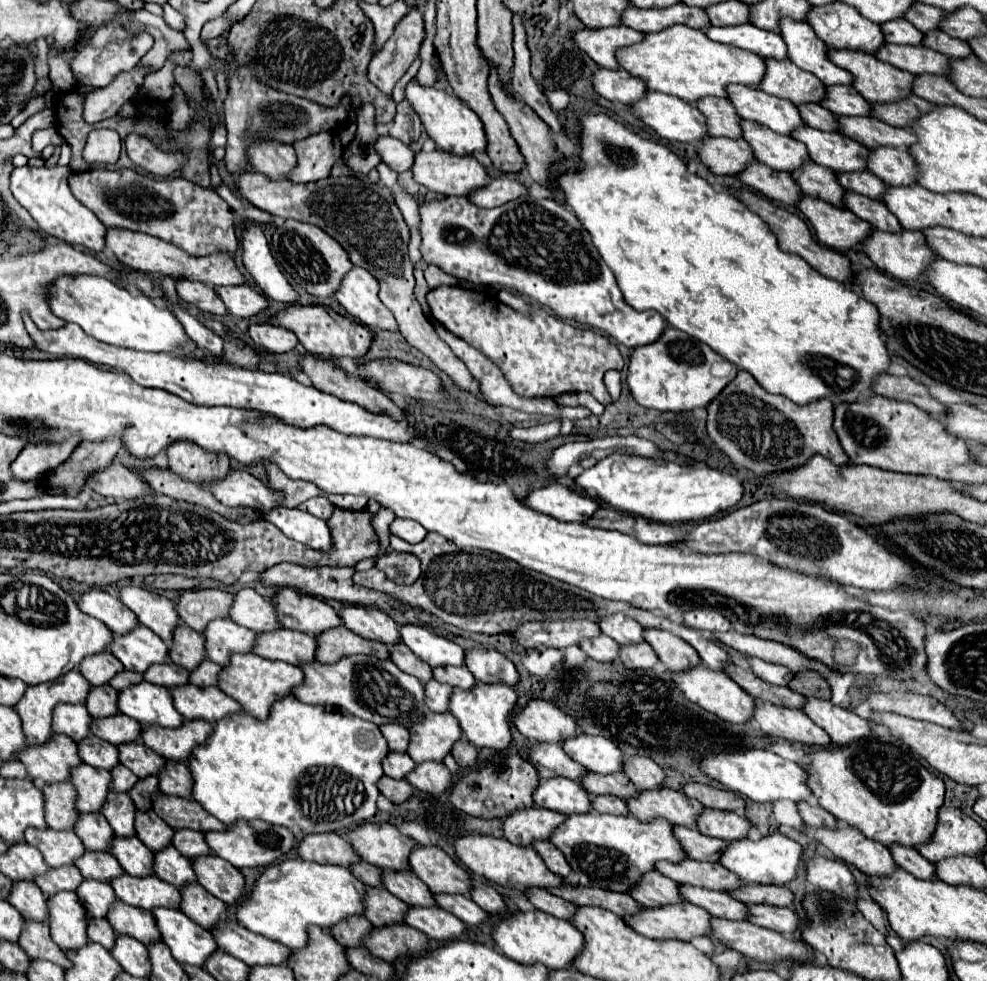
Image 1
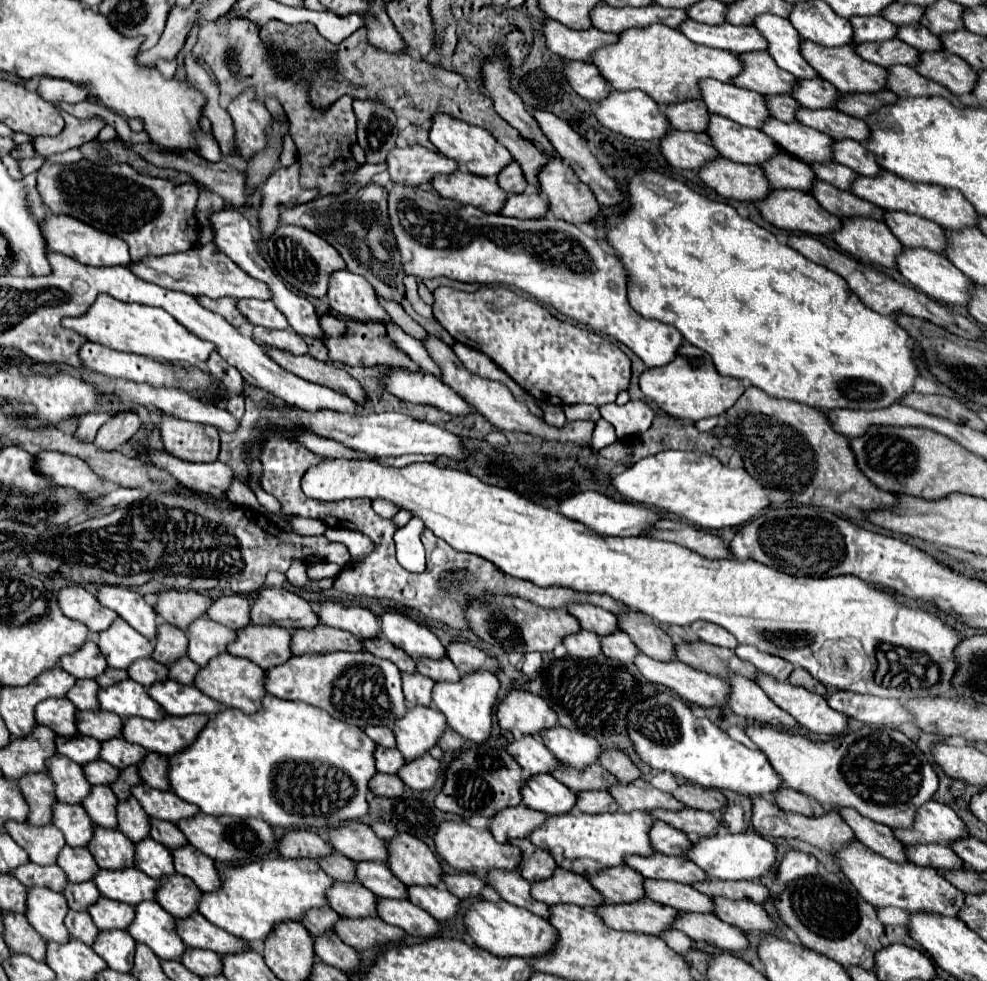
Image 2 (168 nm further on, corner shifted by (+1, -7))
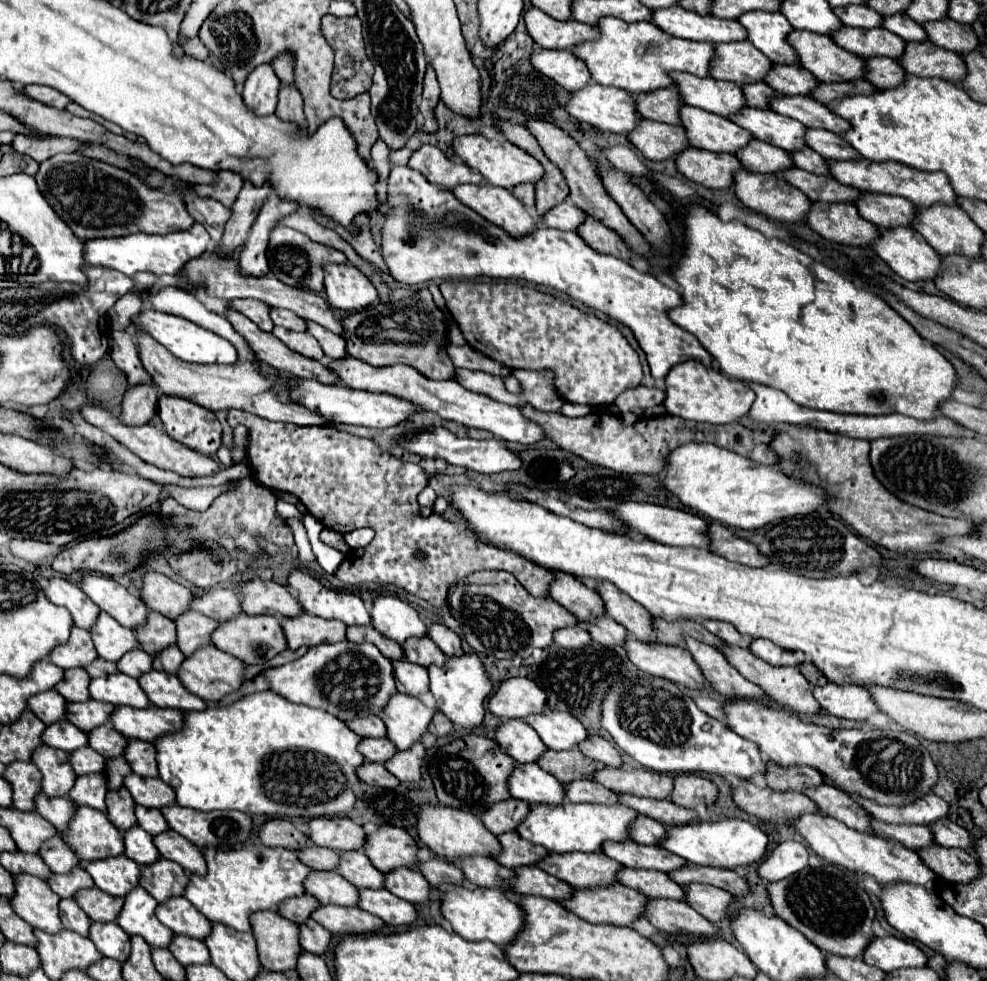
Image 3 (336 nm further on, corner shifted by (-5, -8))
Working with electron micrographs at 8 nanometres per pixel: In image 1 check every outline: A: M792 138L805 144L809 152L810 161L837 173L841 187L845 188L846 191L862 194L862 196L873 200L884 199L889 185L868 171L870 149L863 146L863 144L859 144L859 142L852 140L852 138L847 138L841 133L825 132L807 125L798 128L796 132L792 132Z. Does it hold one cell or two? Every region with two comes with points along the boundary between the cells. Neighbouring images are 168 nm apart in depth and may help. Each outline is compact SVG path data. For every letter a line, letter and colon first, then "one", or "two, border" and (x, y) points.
A: two, border (867, 171), (847, 171), (837, 174)

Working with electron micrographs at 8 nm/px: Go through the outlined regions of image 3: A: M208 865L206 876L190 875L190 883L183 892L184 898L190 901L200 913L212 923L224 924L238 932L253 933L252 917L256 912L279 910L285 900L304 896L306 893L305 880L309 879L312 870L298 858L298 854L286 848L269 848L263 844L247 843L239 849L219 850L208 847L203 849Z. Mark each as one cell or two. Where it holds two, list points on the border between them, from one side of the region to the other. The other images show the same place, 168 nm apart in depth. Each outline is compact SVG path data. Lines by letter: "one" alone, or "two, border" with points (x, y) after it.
A: one

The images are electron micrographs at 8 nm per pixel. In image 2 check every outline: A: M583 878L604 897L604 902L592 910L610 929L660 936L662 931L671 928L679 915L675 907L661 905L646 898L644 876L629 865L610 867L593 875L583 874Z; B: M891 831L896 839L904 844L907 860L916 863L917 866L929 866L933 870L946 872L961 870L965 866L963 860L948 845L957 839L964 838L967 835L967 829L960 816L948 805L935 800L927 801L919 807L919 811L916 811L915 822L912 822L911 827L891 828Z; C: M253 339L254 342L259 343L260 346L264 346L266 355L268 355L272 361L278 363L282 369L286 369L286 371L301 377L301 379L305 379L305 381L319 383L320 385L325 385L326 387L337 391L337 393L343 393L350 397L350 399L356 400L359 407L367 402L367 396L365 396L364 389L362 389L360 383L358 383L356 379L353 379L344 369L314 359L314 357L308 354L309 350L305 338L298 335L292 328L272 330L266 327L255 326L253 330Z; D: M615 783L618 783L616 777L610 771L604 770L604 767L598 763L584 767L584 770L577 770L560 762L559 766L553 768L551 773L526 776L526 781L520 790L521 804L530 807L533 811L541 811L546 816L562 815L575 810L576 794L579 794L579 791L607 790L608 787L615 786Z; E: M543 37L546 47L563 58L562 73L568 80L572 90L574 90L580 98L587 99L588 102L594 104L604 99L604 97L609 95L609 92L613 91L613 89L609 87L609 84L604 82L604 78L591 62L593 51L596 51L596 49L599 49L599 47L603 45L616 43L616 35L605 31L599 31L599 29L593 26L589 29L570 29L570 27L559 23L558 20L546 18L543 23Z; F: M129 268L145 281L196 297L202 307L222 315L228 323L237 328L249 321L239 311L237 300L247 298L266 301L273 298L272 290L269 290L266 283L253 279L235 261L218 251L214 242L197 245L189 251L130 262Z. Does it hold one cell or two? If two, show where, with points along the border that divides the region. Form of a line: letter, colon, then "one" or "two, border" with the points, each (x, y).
A: two, border (645, 898), (642, 897), (629, 902), (604, 902)
B: two, border (904, 844), (918, 845), (923, 842), (938, 842), (947, 845)
C: two, border (264, 346), (267, 344), (275, 348), (288, 350), (294, 354), (307, 354)
D: two, border (550, 773), (563, 782), (575, 794)
E: two, border (563, 60), (576, 59), (590, 62)
F: two, border (196, 297), (202, 295), (211, 298), (232, 296), (236, 300)

